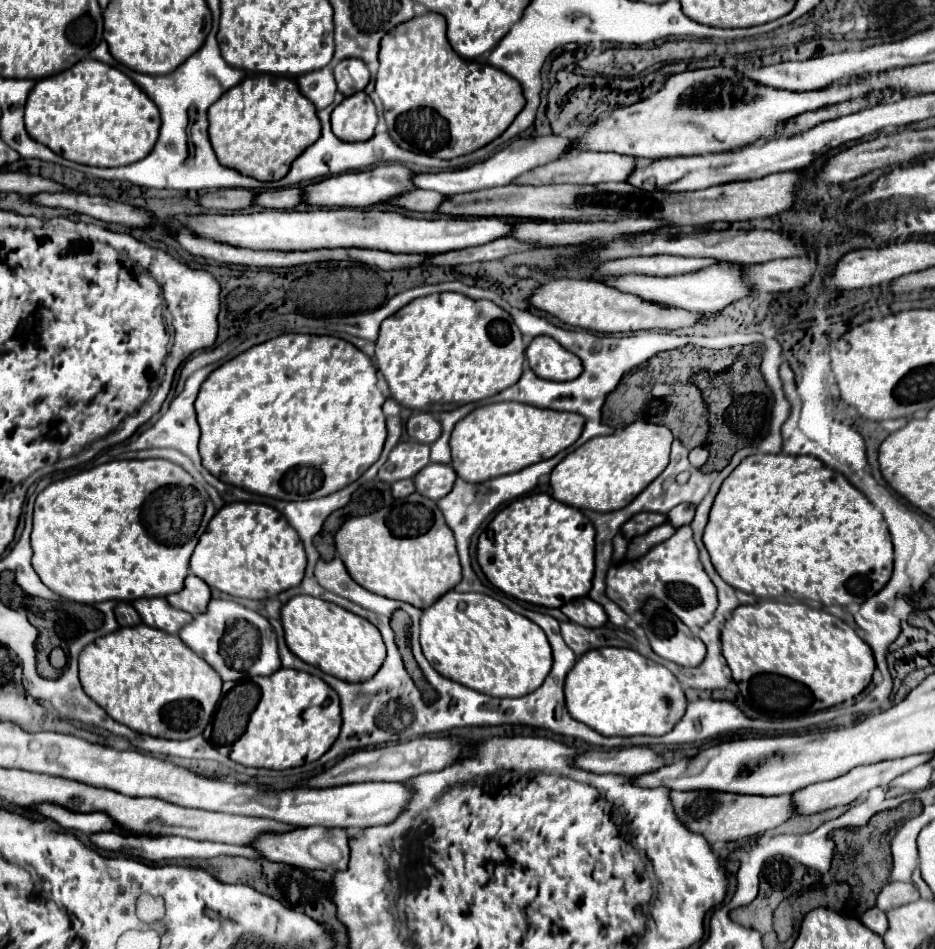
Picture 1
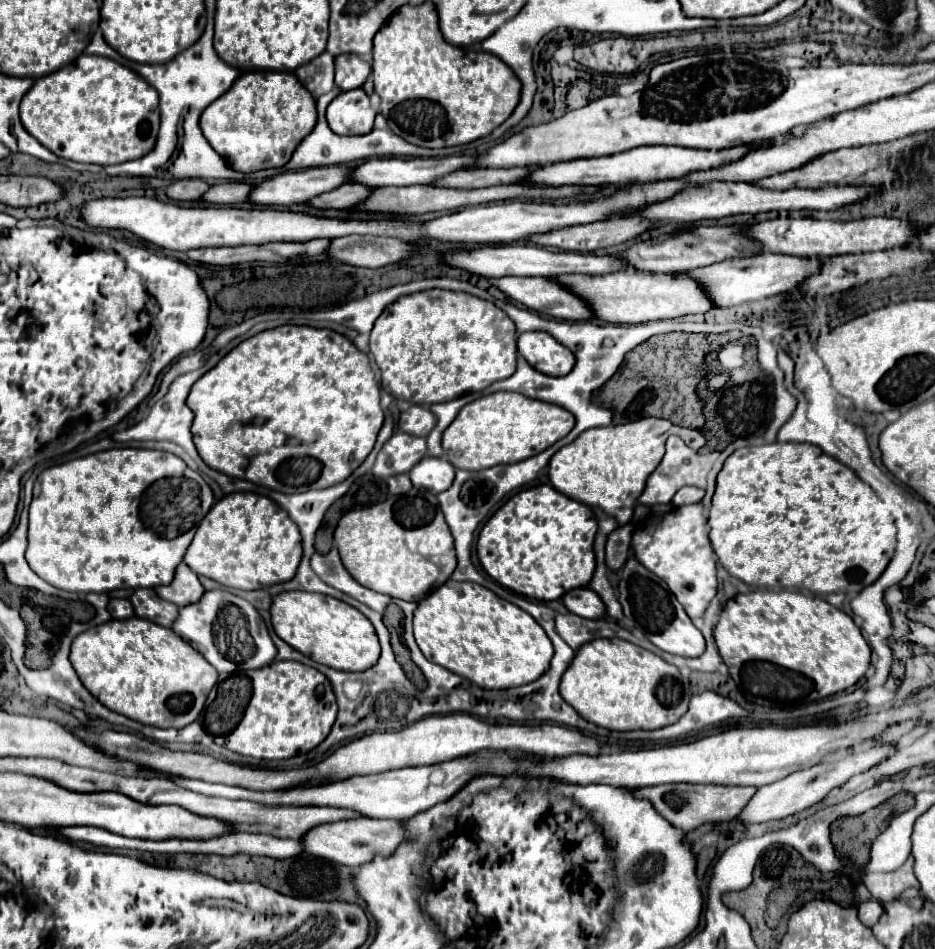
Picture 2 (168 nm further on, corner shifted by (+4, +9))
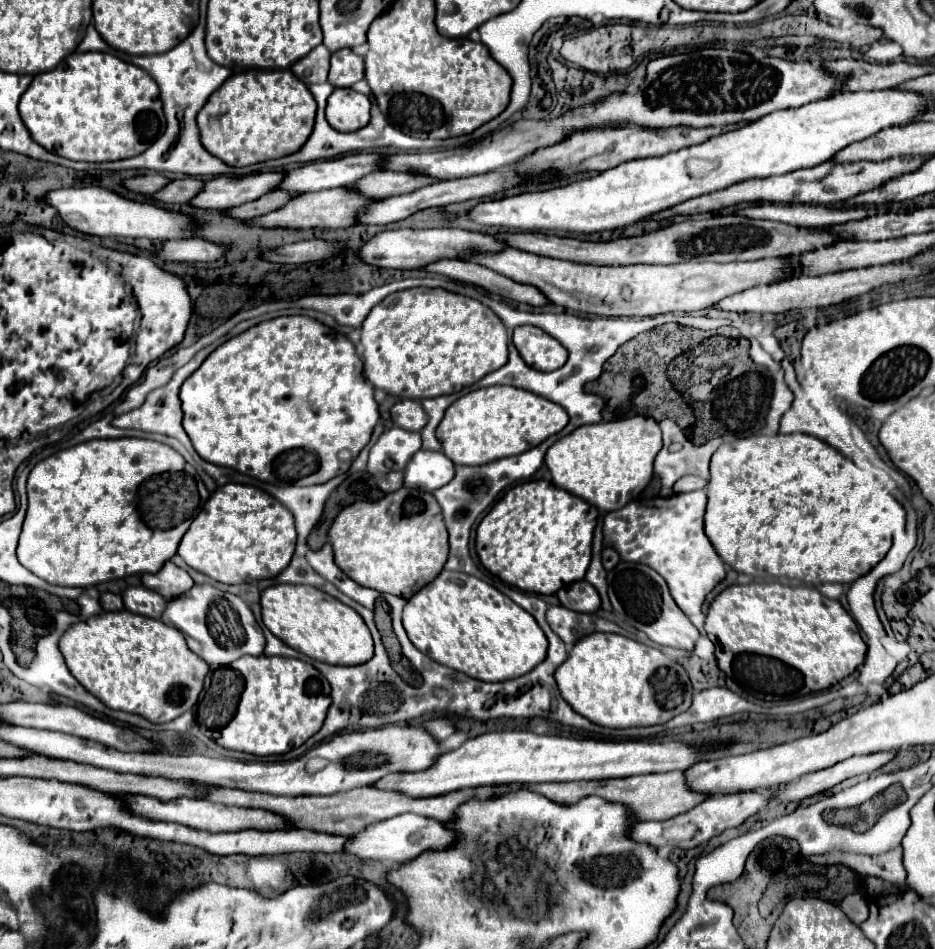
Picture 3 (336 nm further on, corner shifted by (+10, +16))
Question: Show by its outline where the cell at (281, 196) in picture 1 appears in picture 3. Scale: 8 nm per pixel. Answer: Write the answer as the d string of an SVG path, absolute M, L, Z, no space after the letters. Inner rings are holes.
M184 178L184 180L174 180L170 182L170 186L166 184L162 190L158 190L156 194L150 196L150 200L156 200L156 202L164 202L164 204L184 204L188 200L192 200L200 188L204 186L202 180L198 178Z

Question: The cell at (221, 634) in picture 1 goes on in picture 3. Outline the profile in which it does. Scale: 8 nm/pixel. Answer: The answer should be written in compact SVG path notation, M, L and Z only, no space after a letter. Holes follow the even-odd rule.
M210 584L194 586L190 588L190 592L168 600L168 606L162 614L162 622L178 628L184 634L188 648L194 650L208 664L226 666L238 660L238 656L260 656L266 646L264 634L244 600L234 594L222 592Z

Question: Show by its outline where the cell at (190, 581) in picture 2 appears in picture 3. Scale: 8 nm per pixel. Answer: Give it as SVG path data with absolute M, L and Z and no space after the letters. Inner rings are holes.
M166 562L160 572L156 574L142 574L142 584L154 592L158 592L160 596L164 596L166 600L180 596L184 592L188 592L194 586L194 580L188 576L186 570L178 568L172 562Z

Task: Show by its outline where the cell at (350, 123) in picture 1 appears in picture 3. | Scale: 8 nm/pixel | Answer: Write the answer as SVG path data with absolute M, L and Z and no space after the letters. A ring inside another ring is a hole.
M336 88L326 106L326 120L340 132L354 132L370 120L370 98L352 88Z

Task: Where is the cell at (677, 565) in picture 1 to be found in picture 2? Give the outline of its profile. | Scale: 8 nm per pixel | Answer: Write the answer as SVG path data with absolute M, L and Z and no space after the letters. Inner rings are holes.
M702 503L678 507L660 519L646 519L632 533L632 551L636 559L654 575L666 581L668 589L682 603L690 619L702 617L716 595L716 555L708 541L708 525Z

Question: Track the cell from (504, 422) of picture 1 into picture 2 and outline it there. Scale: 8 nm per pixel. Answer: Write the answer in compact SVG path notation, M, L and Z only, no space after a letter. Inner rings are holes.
M490 393L464 405L444 431L444 457L466 471L480 471L502 463L516 463L542 453L574 427L574 415L564 407L534 401L520 393Z

